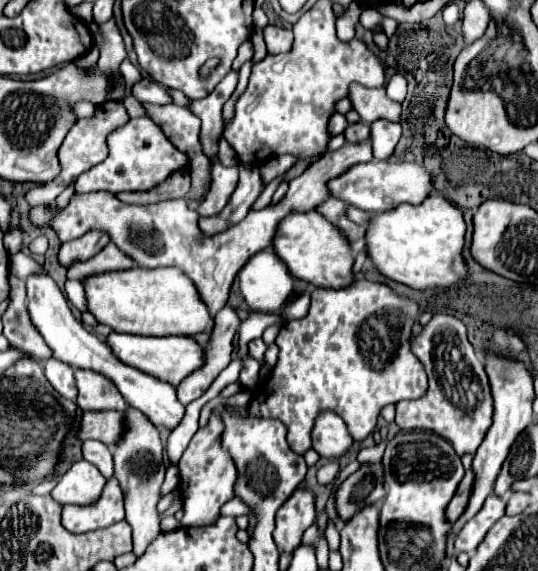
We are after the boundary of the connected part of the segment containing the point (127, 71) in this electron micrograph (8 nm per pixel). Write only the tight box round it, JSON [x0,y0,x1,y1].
[120,58,142,94]

